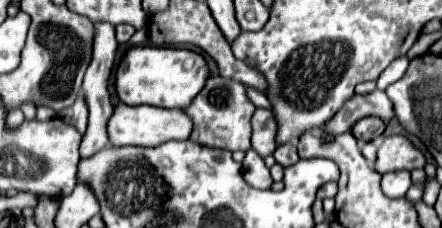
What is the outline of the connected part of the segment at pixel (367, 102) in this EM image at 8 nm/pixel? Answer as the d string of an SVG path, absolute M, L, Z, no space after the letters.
M375 90L367 96L359 96L355 94L351 100L347 100L347 104L331 118L331 124L327 124L327 132L331 134L343 134L349 132L353 128L353 124L365 116L377 116L385 122L389 122L393 118L393 104L387 98L385 92Z

